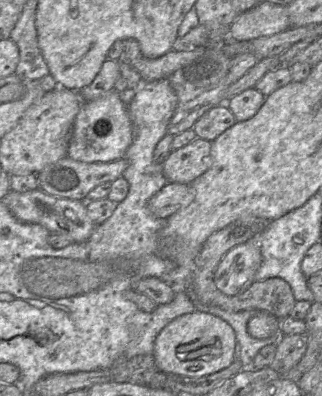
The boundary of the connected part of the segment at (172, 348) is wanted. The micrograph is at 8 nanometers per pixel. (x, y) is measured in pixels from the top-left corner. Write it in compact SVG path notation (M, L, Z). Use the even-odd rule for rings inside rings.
M194 310L175 318L160 331L154 342L153 356L157 368L166 373L192 378L214 374L236 359L235 332L223 319Z

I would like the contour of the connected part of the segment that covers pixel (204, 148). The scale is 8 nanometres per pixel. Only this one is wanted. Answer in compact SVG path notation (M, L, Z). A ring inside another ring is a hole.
M196 138L178 150L170 152L163 162L163 174L168 182L191 184L210 165L211 142Z

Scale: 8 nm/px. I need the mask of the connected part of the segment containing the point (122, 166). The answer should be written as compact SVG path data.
M68 156L36 174L39 189L55 197L86 201L88 193L104 182L113 182L128 166L125 158L111 162L81 162Z

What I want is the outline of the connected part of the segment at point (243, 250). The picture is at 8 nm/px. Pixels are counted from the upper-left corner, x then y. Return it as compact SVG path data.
M259 236L233 247L223 256L215 271L216 287L228 296L241 294L255 281L261 262Z

